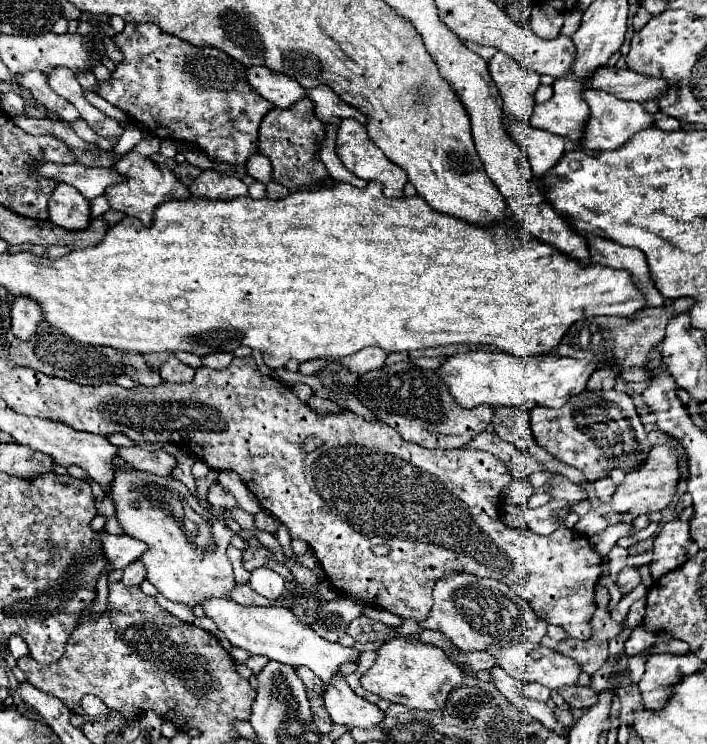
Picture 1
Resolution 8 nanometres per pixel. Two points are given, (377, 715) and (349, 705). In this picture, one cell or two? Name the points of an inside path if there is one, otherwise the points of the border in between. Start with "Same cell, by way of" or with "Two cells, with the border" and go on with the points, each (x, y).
Same cell, by way of (363, 712)

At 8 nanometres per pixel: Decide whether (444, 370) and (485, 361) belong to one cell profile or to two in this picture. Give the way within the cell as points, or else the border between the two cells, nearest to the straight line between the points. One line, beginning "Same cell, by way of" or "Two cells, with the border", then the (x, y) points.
Same cell, by way of (469, 355)

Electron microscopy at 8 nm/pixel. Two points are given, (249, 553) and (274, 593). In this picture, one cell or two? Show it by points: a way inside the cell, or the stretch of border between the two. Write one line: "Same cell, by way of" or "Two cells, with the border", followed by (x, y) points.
Two cells, with the border (251, 573), (252, 570), (255, 570), (256, 568), (261, 568), (262, 566), (270, 565)

